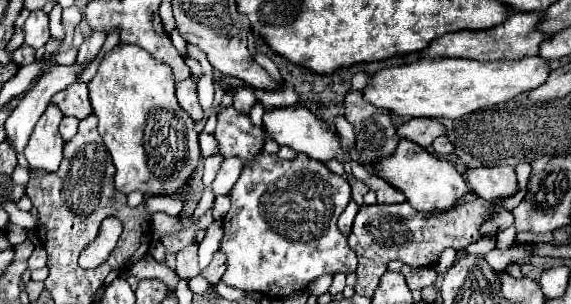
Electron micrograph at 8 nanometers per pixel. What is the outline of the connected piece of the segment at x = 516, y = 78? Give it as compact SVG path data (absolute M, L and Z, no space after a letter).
M452 57L418 59L414 63L376 71L362 93L374 107L392 111L400 117L462 117L476 109L510 101L528 89L536 89L538 85L546 83L548 73L548 63L542 57L494 63Z

